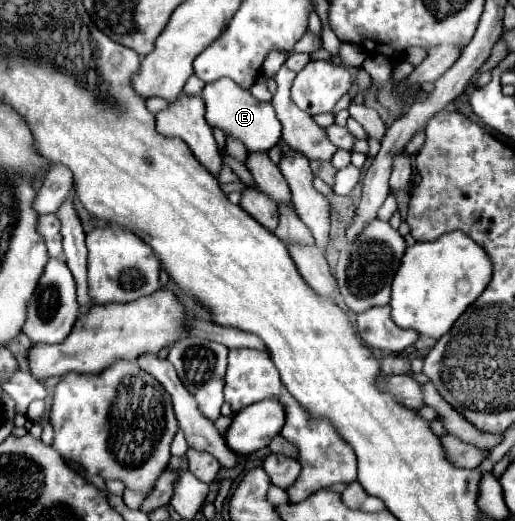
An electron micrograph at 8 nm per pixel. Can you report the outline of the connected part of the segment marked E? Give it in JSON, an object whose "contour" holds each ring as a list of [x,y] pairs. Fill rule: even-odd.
{"contour":[[[229,78],[205,84],[201,98],[205,102],[205,120],[211,128],[221,128],[225,136],[231,136],[245,144],[249,152],[267,152],[281,140],[281,122],[269,102],[257,100],[249,90],[243,90]]]}

